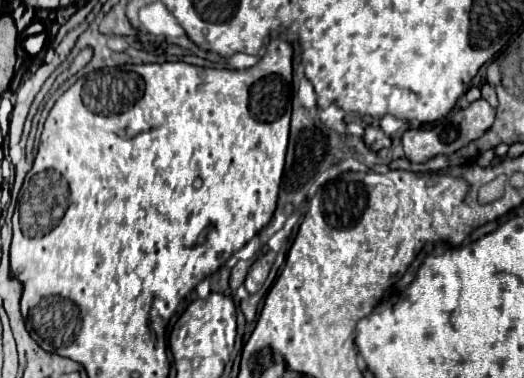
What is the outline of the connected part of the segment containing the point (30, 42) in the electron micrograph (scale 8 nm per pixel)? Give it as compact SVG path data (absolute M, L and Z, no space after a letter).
M43 31L38 35L32 35L27 37L23 42L22 46L28 54L36 56L45 47L47 31Z

